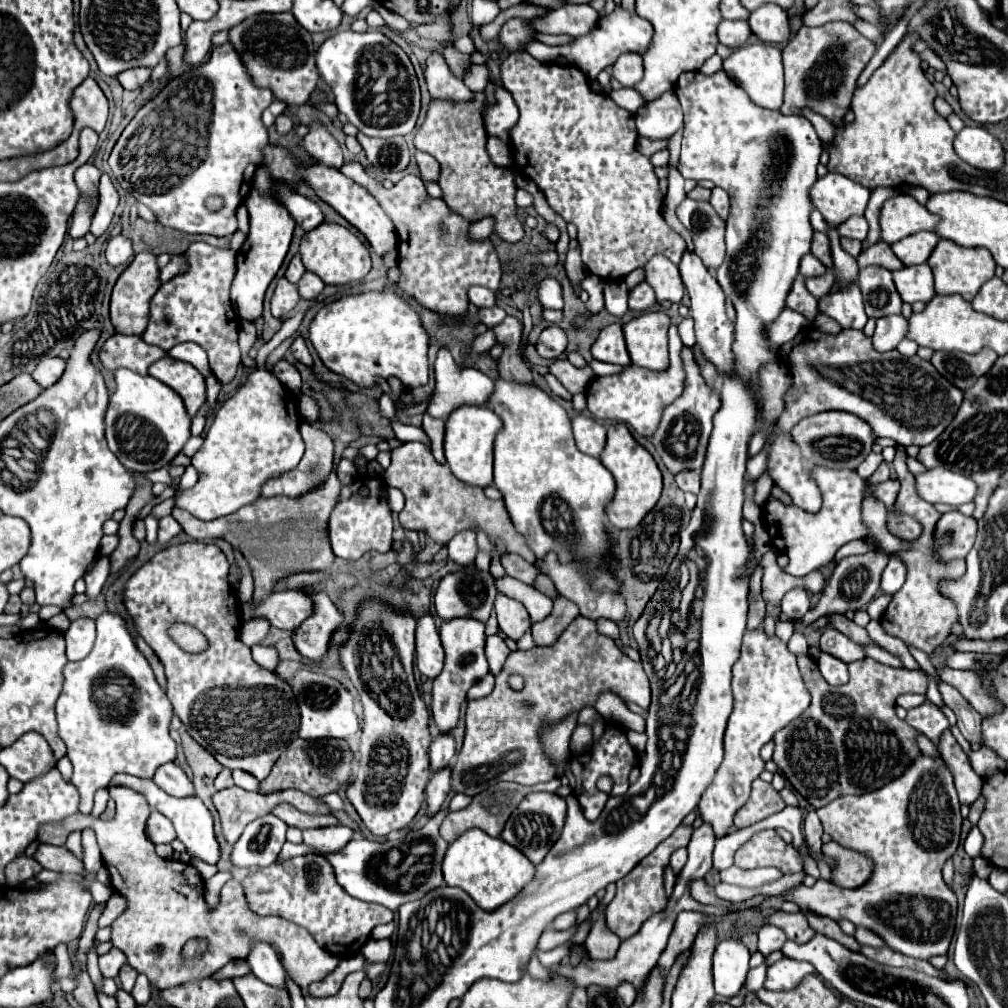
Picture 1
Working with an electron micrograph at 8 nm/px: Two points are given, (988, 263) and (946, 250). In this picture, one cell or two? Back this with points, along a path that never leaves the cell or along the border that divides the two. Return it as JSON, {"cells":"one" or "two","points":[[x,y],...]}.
{"cells":"one","points":[[967,259]]}

